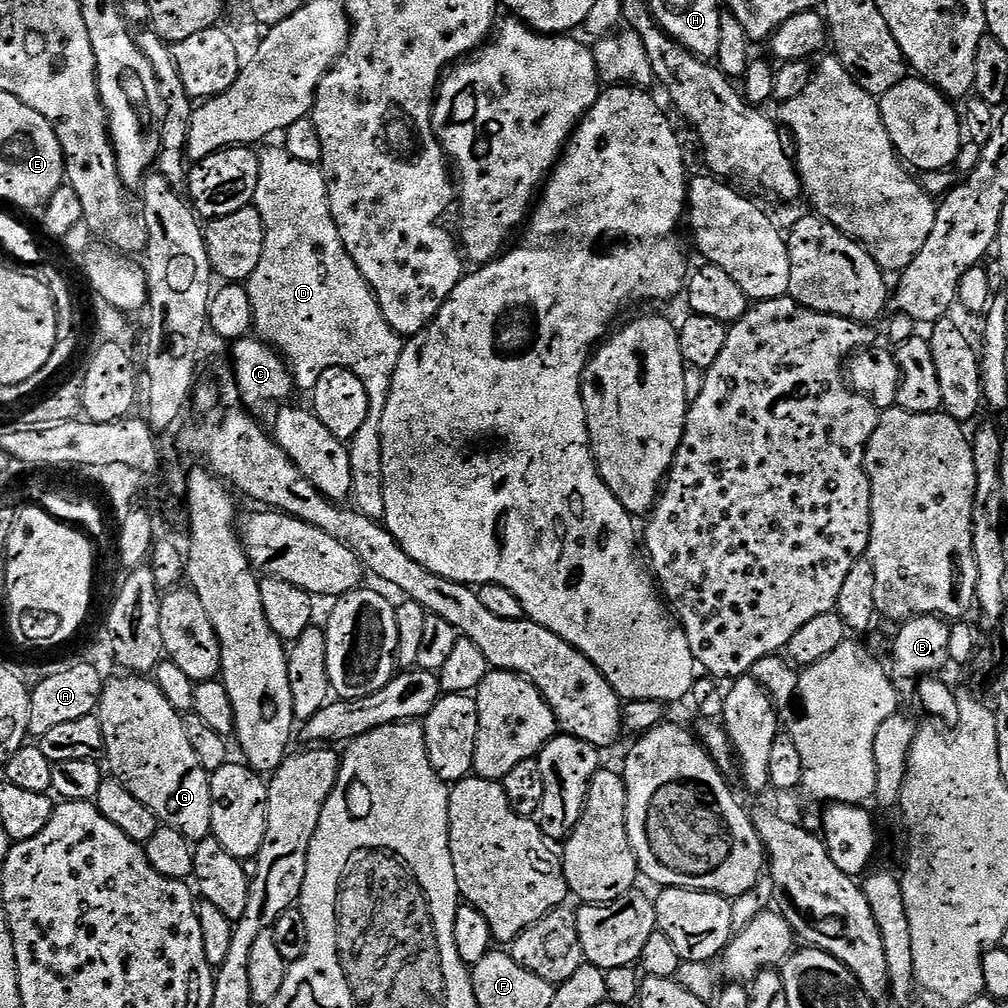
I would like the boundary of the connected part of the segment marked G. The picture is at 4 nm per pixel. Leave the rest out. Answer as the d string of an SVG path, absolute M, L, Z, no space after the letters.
M120 674L117 680L109 679L104 686L104 693L100 699L100 707L98 715L102 722L102 734L104 735L104 756L108 760L107 767L112 767L111 775L122 781L126 786L126 790L130 790L130 794L134 794L134 798L138 798L138 802L142 802L142 806L150 806L150 810L159 818L161 825L178 830L185 838L193 842L199 842L209 835L212 831L212 823L210 822L210 806L212 799L210 798L210 773L202 766L202 762L198 762L198 758L194 755L194 750L190 746L190 742L186 739L186 730L184 729L184 721L181 713L174 710L174 706L166 700L166 694L162 692L160 687L156 685L155 679L149 678L144 674Z

